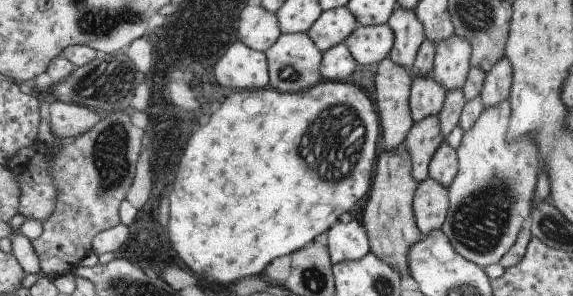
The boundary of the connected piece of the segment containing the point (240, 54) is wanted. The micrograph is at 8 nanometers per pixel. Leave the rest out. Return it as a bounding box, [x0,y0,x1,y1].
[213,40,268,91]

